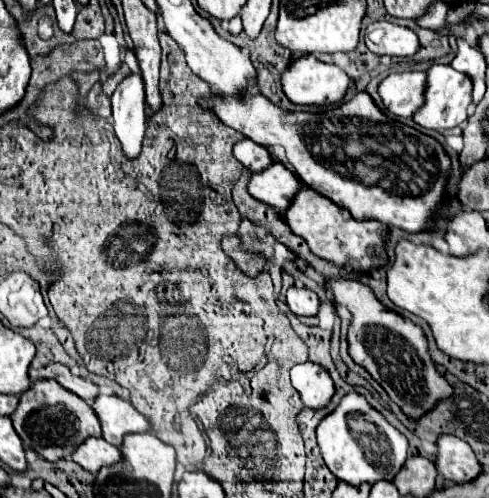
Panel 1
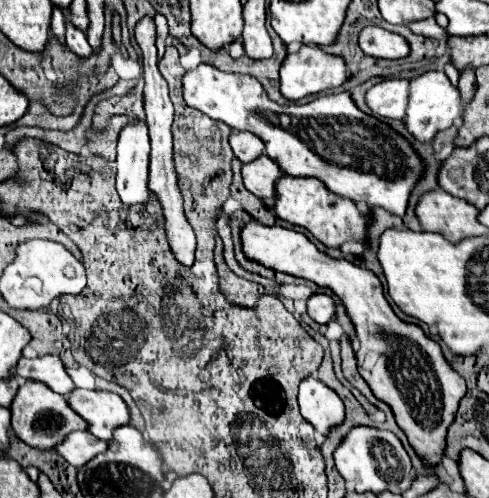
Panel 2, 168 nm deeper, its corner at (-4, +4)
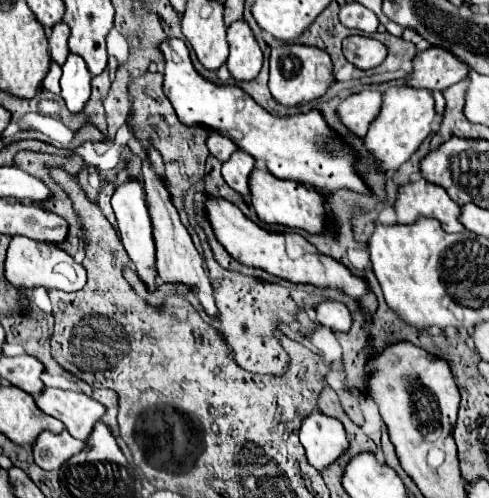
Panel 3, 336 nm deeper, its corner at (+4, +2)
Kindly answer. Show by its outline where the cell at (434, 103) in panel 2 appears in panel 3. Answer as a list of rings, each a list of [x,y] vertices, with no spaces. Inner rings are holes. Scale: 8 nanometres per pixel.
[[[390,86],[384,92],[382,108],[376,120],[370,124],[368,134],[364,136],[366,148],[376,156],[378,164],[392,172],[398,170],[400,164],[404,164],[424,142],[426,136],[432,134],[432,124],[436,118],[434,110],[434,98],[430,90],[424,88],[412,88],[412,86]]]

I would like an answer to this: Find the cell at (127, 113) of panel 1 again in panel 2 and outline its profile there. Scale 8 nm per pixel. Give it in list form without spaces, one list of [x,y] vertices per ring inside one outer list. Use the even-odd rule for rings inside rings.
[[[132,120],[118,138],[116,158],[116,190],[124,206],[146,204],[150,200],[148,156],[148,126],[146,122]]]

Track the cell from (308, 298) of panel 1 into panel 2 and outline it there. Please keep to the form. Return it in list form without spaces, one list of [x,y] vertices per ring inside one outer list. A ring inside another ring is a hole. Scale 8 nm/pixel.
[[[314,294],[308,300],[308,316],[318,324],[328,324],[336,318],[336,304],[326,294]]]

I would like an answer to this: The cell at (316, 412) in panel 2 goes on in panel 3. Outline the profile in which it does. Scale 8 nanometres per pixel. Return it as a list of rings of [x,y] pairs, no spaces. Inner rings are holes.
[[[318,408],[304,418],[300,426],[300,442],[306,450],[308,462],[316,470],[332,464],[348,448],[344,426]]]

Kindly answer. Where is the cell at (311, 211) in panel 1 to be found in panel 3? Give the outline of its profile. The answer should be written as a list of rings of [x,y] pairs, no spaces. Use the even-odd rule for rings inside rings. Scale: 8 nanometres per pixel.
[[[258,168],[250,176],[250,192],[252,192],[250,204],[262,222],[300,228],[300,230],[306,230],[308,234],[322,234],[326,198],[320,192],[306,188],[300,182],[280,180],[274,174],[268,174],[268,170],[258,170]]]

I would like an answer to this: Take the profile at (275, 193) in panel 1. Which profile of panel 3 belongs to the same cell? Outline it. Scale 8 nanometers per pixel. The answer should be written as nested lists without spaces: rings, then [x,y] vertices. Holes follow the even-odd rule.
[[[238,150],[232,154],[232,158],[228,162],[224,162],[222,176],[230,188],[234,188],[242,196],[248,196],[250,194],[248,176],[252,174],[254,166],[256,166],[256,160],[250,154],[244,154],[242,150]]]

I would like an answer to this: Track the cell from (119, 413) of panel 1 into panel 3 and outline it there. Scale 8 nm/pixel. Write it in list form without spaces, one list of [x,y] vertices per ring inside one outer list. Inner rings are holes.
[[[46,388],[36,398],[36,404],[42,412],[58,418],[74,438],[84,442],[88,440],[88,434],[92,434],[92,426],[96,426],[96,422],[106,414],[106,406],[98,400],[82,392],[60,388]]]

